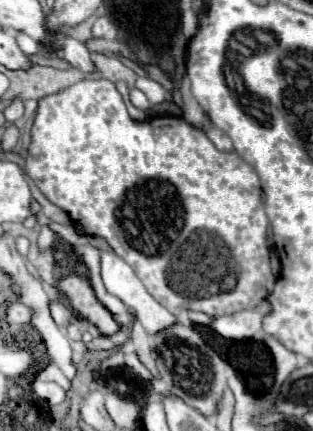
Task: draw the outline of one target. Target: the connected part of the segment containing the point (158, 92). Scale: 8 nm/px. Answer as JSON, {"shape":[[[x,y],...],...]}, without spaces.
{"shape":[[[138,78],[136,80],[136,88],[142,90],[152,104],[160,104],[160,102],[166,100],[166,90],[158,82],[154,82],[150,78]]]}

